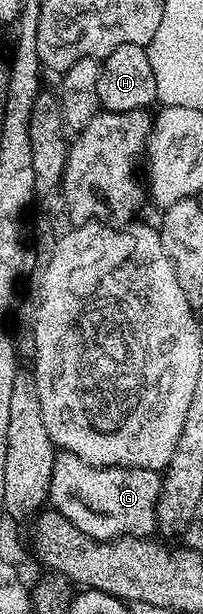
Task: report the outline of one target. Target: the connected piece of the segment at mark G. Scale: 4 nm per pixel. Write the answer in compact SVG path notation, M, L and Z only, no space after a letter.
M63 452L61 459L56 463L55 471L51 477L50 499L55 499L54 511L60 512L77 530L85 530L98 540L118 540L124 536L142 536L144 538L156 531L157 521L155 507L159 501L161 476L154 468L95 468L92 464L86 464L81 458L73 454Z

